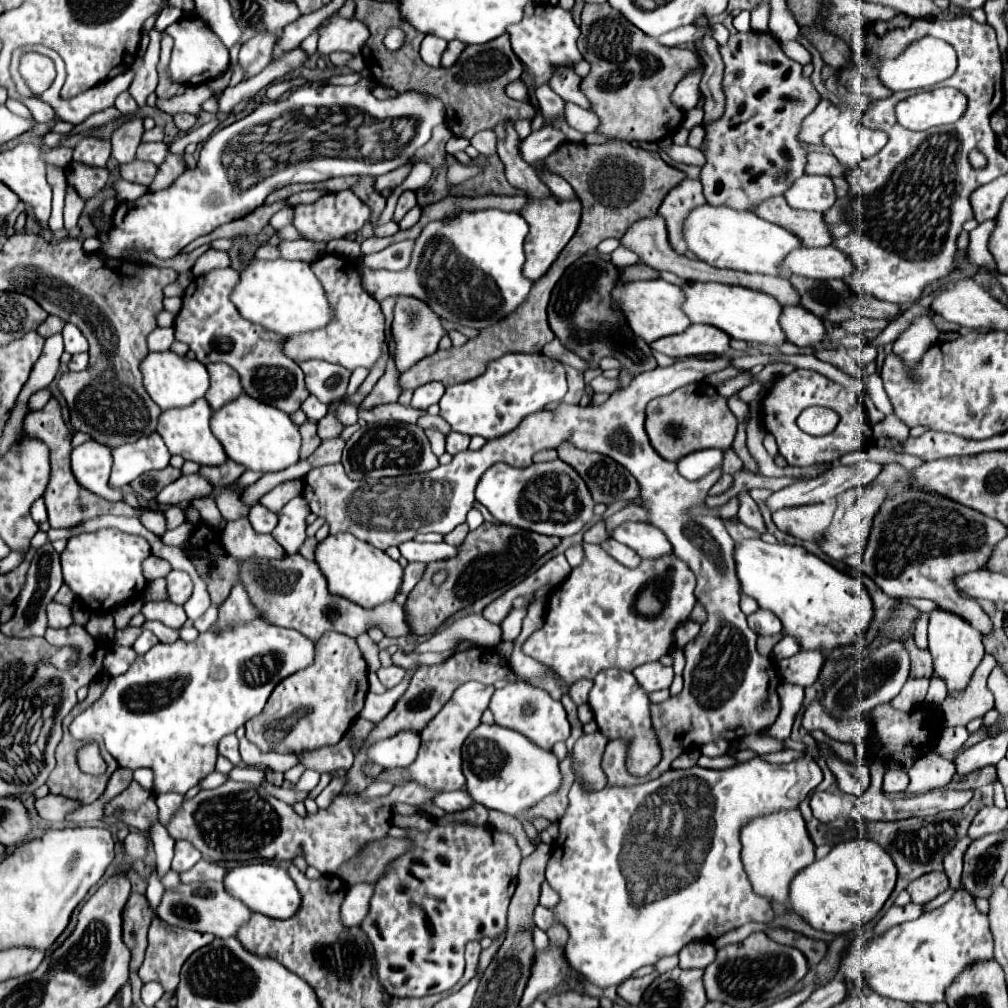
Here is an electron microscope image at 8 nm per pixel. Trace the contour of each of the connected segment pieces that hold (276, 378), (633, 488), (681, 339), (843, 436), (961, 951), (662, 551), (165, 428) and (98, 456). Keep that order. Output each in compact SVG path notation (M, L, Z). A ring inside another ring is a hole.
M232 268L212 270L194 278L182 298L182 310L174 322L176 340L188 344L202 364L226 362L240 374L240 382L246 394L286 414L292 414L310 394L304 386L304 374L296 362L282 356L282 336L268 332L266 328L240 316L240 312L230 302L234 282L238 282L238 274Z
M562 442L556 450L558 458L582 476L596 502L612 504L616 500L632 500L640 496L636 478L618 462L604 458L602 454L582 452L566 442Z
M690 324L682 334L658 338L656 342L650 344L650 348L666 354L670 358L706 356L706 354L722 356L730 350L728 342L730 342L730 336L726 336L726 332L722 332L714 326Z
M794 370L786 376L778 376L776 382L764 392L762 396L762 422L766 432L770 432L776 438L780 454L788 460L790 466L810 466L816 462L836 462L842 454L860 450L864 446L862 428L864 428L864 412L856 410L846 402L846 390L828 380L826 376L814 372L814 370ZM808 406L824 406L840 414L840 422L834 428L834 432L826 436L810 436L804 434L796 426L798 414Z
M958 890L946 904L942 904L940 908L928 914L922 914L914 922L898 924L886 930L882 936L876 936L870 940L864 940L862 934L856 936L850 946L850 952L842 954L836 976L852 982L858 988L868 986L880 996L886 996L892 1000L932 1004L932 1002L942 1002L946 986L950 986L950 980L954 980L954 976L962 972L962 968L970 966L976 960L988 960L988 958L992 958L992 932L990 932L988 916L978 912L972 896Z
M622 524L618 530L614 530L614 540L630 546L640 554L640 558L662 558L672 554L672 544L664 536L664 532L652 524Z
M204 398L196 400L190 406L184 406L184 408L164 410L158 418L158 434L162 436L162 440L166 442L166 446L172 454L182 456L184 460L198 462L200 466L218 466L226 460L226 452L224 452L222 444L210 432L210 416L212 416L212 408L210 408L210 404L206 404Z
M88 440L72 450L72 472L78 478L78 482L110 502L120 502L122 492L110 490L108 486L110 468L112 468L110 450L94 440Z

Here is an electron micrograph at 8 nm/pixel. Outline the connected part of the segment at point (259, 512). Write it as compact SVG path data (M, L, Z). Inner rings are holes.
M256 504L256 506L250 510L248 520L250 520L250 524L252 524L252 528L254 528L256 532L260 532L260 534L270 534L270 532L276 528L276 524L278 524L278 514L270 512L270 510L268 510L266 506L262 506L262 504Z

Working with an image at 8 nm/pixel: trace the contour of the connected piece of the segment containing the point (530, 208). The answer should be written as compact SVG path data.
M548 196L548 198L528 198L524 208L520 210L524 220L528 222L530 230L524 240L524 252L526 252L526 262L522 268L522 274L528 280L538 280L542 278L552 262L558 258L562 248L568 244L568 240L574 236L578 222L580 222L580 202L574 200L562 200L558 196Z

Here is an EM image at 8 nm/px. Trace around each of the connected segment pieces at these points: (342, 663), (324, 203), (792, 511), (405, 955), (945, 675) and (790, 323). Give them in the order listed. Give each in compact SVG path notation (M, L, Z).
M326 632L316 642L314 662L284 678L270 694L264 712L246 722L246 738L262 752L278 750L280 754L296 754L338 744L338 740L342 740L348 732L350 722L354 722L358 712L364 708L364 698L368 694L366 678L368 666L356 646L356 640L340 632Z
M342 190L342 192L324 194L312 204L296 204L292 224L304 240L330 242L334 238L344 238L350 232L358 232L366 222L370 222L370 216L372 216L370 208L366 208L366 204L358 196L354 196L354 192Z
M834 502L806 504L794 508L780 508L772 514L772 520L778 526L778 530L792 534L794 538L818 544L824 540L824 532L832 524L834 512Z
M450 822L446 826L432 826L430 830L422 832L418 828L408 828L406 838L412 842L412 848L404 852L402 856L390 860L382 872L382 876L374 884L374 896L370 898L370 908L366 918L360 922L362 932L368 936L374 948L374 958L376 958L376 972L380 984L386 988L388 994L392 996L428 996L428 994L438 994L450 990L464 974L464 946L470 940L482 940L482 938L492 938L496 940L504 928L506 928L506 910L510 904L510 898L516 888L516 876L518 876L518 866L520 866L520 848L516 844L516 838L508 832L496 830L492 826L476 826L476 824L466 824L466 822Z
M934 610L930 614L930 624L928 624L928 642L934 660L934 676L946 682L948 694L962 692L972 680L972 674L978 668L980 660L984 658L982 636L978 636L978 632L974 632L974 628L970 628L970 624L966 624L962 618L950 616L950 612Z
M784 306L780 314L780 326L786 338L798 346L814 346L826 340L826 330L818 316L806 312L802 306Z

